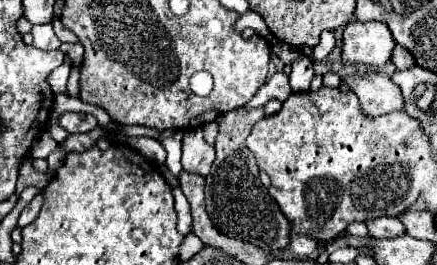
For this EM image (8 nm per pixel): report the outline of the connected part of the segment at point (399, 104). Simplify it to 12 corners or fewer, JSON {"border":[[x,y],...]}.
{"border":[[383,72],[349,74],[343,82],[375,118],[403,110],[399,86]]}

